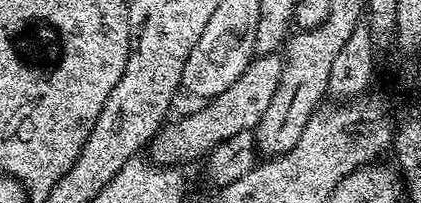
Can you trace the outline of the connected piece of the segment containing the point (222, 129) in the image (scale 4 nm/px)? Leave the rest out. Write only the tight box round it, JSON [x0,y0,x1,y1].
[147,58,279,169]

